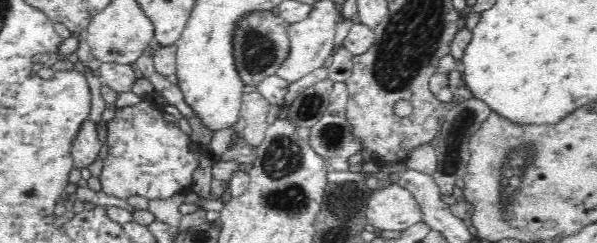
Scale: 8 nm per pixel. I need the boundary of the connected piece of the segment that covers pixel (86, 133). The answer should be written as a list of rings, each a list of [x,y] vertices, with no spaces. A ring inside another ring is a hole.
[[[85,118],[71,142],[70,152],[74,167],[77,169],[89,167],[97,159],[101,147],[95,123],[90,118]]]

